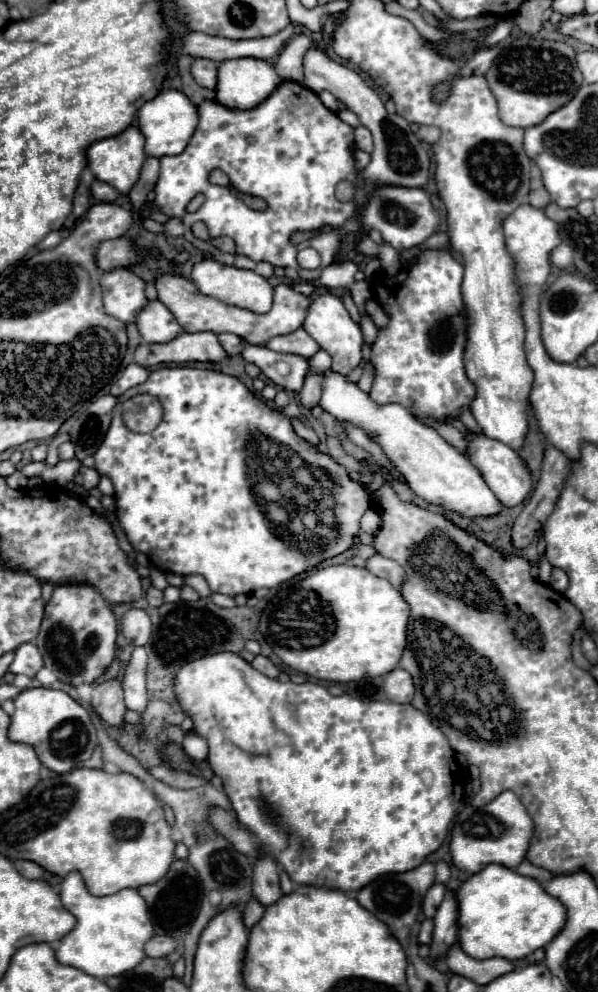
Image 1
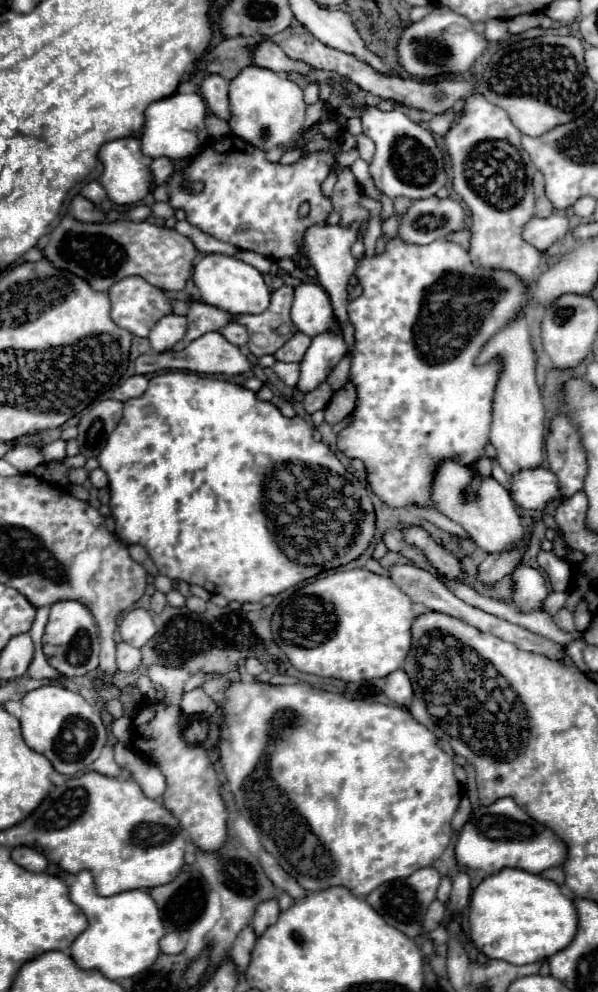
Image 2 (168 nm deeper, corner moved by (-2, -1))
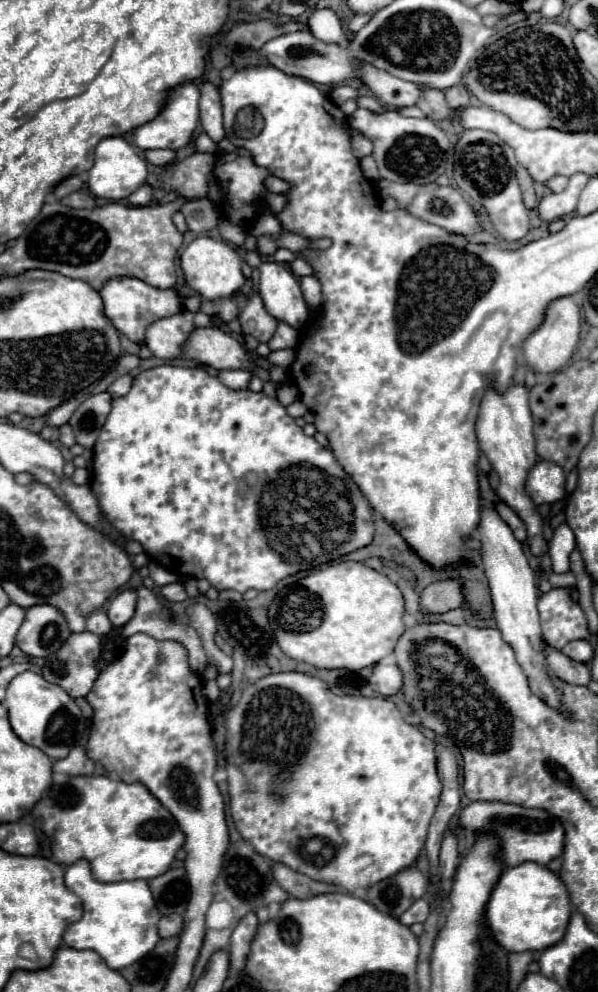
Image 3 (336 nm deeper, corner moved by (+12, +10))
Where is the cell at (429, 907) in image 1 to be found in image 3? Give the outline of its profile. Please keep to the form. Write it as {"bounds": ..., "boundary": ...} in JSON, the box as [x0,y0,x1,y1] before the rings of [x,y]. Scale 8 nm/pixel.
{"bounds":[400,899,430,925],"boundary":[[[418,899],[418,901],[414,901],[412,903],[412,907],[400,917],[400,921],[404,923],[404,925],[412,925],[412,923],[424,923],[426,921],[426,917],[430,915],[430,903],[428,903],[428,899]]]}

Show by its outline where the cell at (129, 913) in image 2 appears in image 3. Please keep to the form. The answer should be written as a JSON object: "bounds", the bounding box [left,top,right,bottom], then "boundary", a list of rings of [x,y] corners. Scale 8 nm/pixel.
{"bounds":[64,859,160,969],"boundary":[[[82,859],[66,867],[64,883],[82,899],[84,905],[82,919],[72,923],[64,933],[64,943],[68,947],[92,949],[98,955],[102,955],[110,969],[122,969],[148,955],[160,941],[156,931],[160,911],[156,909],[152,891],[148,889],[148,883],[144,879],[100,883],[92,877],[88,861]]]}

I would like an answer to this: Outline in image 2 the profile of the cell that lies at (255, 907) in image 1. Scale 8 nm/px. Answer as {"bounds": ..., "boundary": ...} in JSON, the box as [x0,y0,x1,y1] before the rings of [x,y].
{"bounds":[230,926,256,974],"boundary":[[[250,926],[244,928],[238,934],[238,938],[236,938],[236,942],[234,942],[232,950],[230,950],[230,958],[232,958],[238,974],[244,974],[244,970],[246,970],[246,966],[250,962],[250,954],[252,954],[254,942],[256,942],[256,936],[254,936],[254,930]]]}

